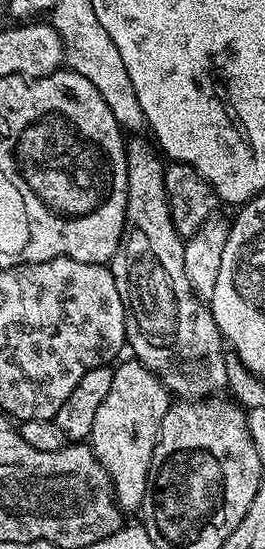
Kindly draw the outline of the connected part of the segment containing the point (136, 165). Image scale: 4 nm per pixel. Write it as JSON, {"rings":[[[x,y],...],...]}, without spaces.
{"rings":[[[129,139],[126,144],[128,193],[124,233],[120,236],[120,245],[110,261],[114,286],[118,286],[118,298],[122,298],[124,307],[124,338],[127,347],[132,347],[131,355],[147,366],[166,385],[173,397],[186,400],[212,398],[228,387],[224,361],[226,341],[214,322],[211,307],[197,296],[190,286],[190,278],[186,278],[184,240],[174,230],[164,189],[166,164],[158,155],[157,149],[145,140]]]}

